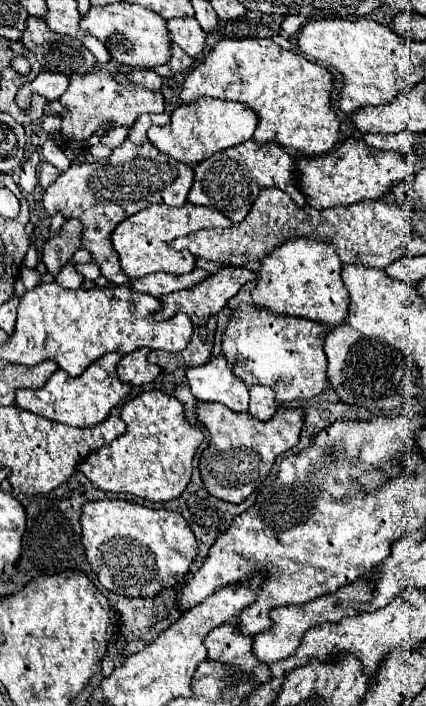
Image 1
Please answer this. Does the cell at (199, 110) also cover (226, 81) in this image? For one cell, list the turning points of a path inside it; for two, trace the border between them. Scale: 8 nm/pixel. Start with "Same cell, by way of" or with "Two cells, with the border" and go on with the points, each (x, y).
Two cells, with the border (180, 102), (193, 103), (200, 97), (208, 96), (249, 105), (258, 116), (258, 126), (256, 127), (253, 139)

